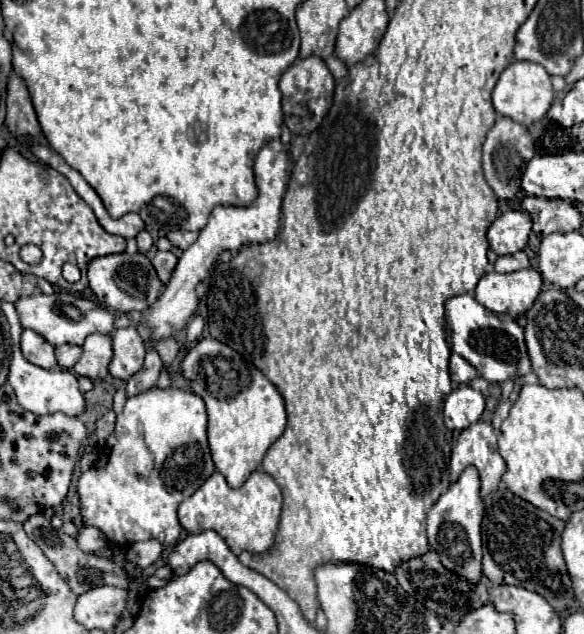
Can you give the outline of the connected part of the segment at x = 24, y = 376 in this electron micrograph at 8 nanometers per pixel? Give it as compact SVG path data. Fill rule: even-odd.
M4 302L2 310L8 318L10 324L10 332L12 332L12 340L14 340L14 354L12 354L12 364L10 364L10 374L8 374L8 384L14 388L16 396L18 396L18 404L32 412L32 414L56 414L62 412L66 416L80 416L86 410L86 398L78 388L78 378L74 376L74 372L70 370L62 370L62 368L50 368L44 370L40 366L30 364L28 360L24 360L22 352L20 352L20 318L16 316L16 308L14 304Z

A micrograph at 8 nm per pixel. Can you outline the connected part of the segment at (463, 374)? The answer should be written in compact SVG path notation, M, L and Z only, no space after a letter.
M458 354L450 356L450 378L452 378L452 382L456 382L456 384L468 384L476 376L478 376L476 368L472 368L462 356L458 356Z

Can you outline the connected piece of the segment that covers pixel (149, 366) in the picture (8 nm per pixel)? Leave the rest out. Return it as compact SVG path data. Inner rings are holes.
M148 350L148 352L146 352L144 366L142 366L136 374L132 374L130 380L128 380L128 384L126 384L128 396L136 396L136 394L152 388L152 386L158 382L160 368L162 368L160 356L158 356L154 350Z

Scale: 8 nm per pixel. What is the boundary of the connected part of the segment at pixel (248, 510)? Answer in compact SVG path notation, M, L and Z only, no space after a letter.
M256 470L240 488L230 488L220 472L214 472L188 500L182 500L178 508L178 520L188 534L198 534L202 530L218 532L228 548L238 556L240 552L264 552L272 546L274 534L280 522L282 490L270 474Z

